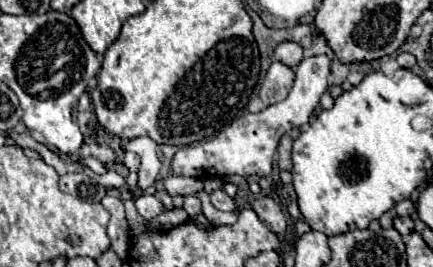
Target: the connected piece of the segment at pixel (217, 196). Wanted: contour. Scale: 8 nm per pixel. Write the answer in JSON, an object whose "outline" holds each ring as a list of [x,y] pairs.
{"outline":[[[214,190],[210,194],[210,200],[212,200],[214,208],[218,208],[218,210],[224,210],[224,212],[232,212],[234,210],[234,200],[224,190]]]}

